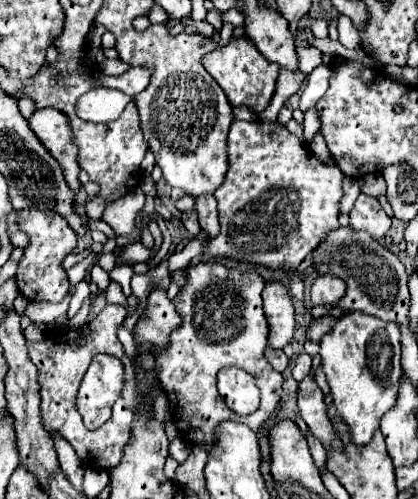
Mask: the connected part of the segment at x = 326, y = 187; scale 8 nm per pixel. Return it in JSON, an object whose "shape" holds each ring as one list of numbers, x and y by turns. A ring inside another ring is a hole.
{"shape":[[234,120,228,134,228,172,220,190,216,190,214,194,218,200,220,234,210,242,190,240,182,252,174,252,170,256,170,272,186,270,190,260,202,252,208,252,212,256,230,256,238,262,266,266,272,270,296,270,300,262,316,248,322,236,340,226,338,214,342,198,342,178,344,174,336,164,322,164,320,160,316,160,314,154,304,146,304,142,290,134,286,126,278,122]]}

